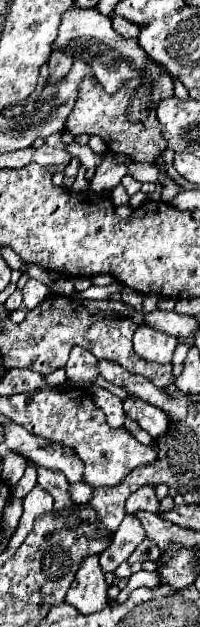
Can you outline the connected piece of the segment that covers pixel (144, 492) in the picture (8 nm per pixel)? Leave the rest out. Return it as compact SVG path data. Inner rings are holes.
M142 486L136 492L130 494L130 498L126 500L126 512L138 512L138 510L146 510L146 512L156 512L158 510L158 500L156 500L156 492L154 486Z

